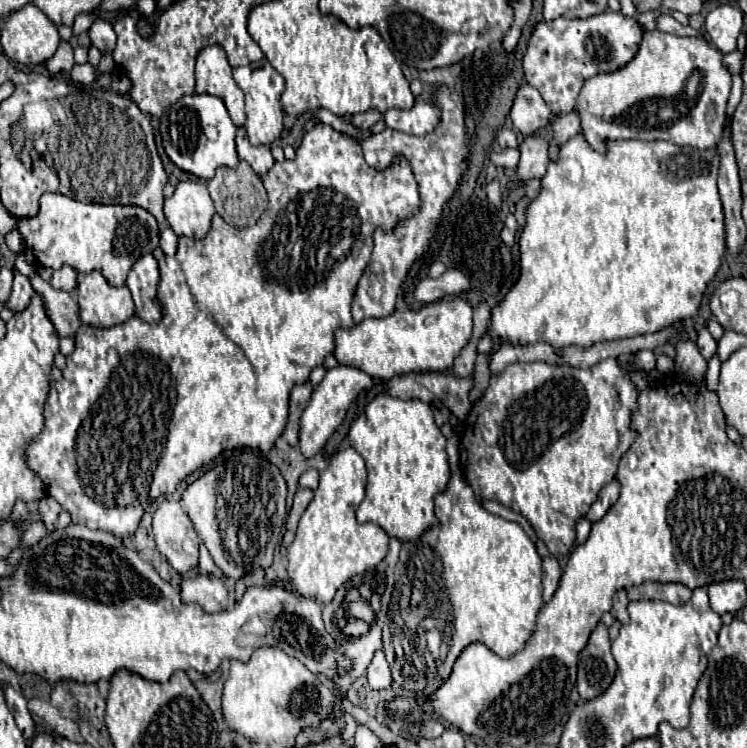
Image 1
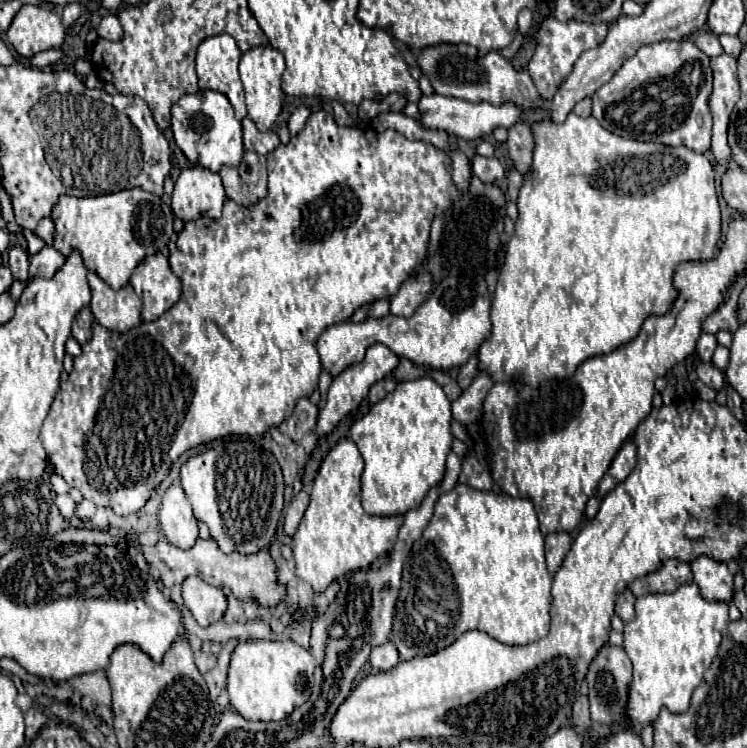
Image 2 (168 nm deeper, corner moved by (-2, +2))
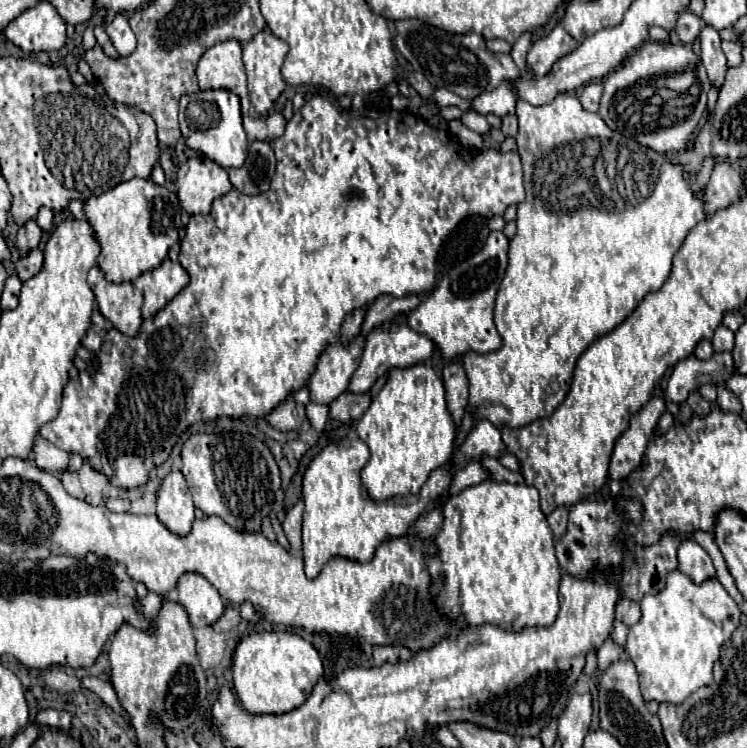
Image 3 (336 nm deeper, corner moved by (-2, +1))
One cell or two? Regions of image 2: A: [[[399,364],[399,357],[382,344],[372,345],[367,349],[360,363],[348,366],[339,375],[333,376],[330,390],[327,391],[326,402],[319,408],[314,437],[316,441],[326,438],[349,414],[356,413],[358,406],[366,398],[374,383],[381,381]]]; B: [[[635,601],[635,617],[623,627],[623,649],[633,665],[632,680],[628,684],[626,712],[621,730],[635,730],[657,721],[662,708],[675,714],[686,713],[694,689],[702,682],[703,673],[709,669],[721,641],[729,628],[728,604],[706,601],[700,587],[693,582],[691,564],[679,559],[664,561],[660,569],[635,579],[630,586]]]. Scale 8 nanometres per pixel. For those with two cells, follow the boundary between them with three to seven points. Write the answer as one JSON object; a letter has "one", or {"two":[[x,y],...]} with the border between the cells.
{"A":"one","B":{"two":[[693,582],[682,584],[673,592],[647,593],[637,596]]}}

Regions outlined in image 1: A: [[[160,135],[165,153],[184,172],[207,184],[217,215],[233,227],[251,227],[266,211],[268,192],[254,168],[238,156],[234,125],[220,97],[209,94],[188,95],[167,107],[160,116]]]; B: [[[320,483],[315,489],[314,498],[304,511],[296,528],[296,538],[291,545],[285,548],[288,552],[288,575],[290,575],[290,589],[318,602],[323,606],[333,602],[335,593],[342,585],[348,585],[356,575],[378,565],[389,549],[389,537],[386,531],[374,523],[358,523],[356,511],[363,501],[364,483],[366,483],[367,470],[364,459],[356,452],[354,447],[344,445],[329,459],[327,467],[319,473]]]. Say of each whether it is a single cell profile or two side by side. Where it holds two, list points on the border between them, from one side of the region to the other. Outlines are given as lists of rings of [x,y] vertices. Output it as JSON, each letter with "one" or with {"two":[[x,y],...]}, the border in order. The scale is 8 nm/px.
{"A":{"two":[[241,160],[235,166],[219,166],[206,183]]},"B":"one"}

